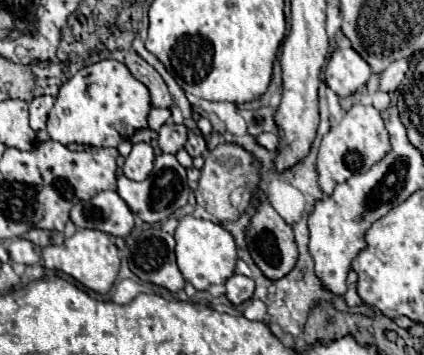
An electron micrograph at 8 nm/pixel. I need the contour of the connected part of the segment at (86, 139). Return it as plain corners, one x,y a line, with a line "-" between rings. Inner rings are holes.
100,61
80,69
60,87
46,131
50,139
62,145
80,143
90,147
118,147
122,141
130,139
134,131
146,127
150,107
148,89
136,81
124,65
118,61

